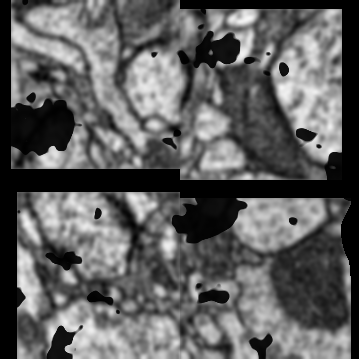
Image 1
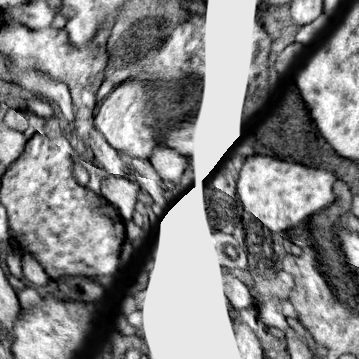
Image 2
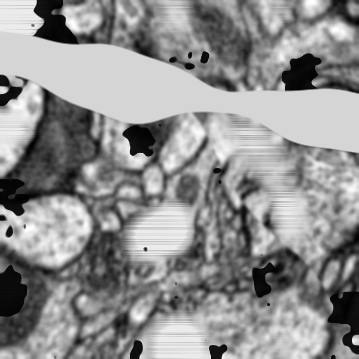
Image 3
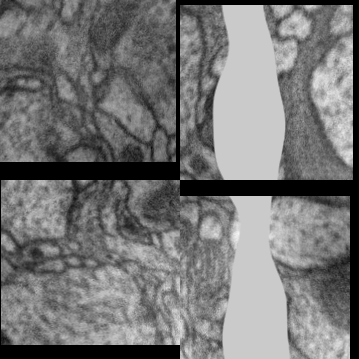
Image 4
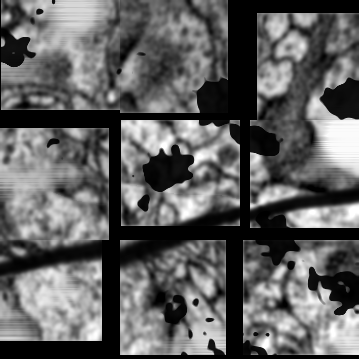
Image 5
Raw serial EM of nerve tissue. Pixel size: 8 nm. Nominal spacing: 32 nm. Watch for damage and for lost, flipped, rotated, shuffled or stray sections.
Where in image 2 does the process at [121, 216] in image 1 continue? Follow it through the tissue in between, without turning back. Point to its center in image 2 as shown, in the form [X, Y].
[52, 216]

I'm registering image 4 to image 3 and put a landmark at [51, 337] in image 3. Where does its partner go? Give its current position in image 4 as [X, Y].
[309, 327]

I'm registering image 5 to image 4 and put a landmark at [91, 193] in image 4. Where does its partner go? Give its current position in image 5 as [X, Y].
[141, 219]

